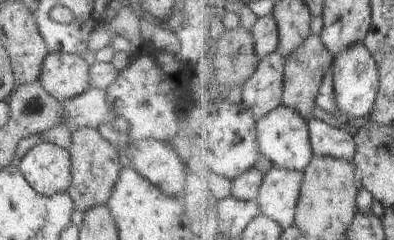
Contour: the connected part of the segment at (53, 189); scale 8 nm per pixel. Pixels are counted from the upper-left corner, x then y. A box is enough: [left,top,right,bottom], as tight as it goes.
[16,142,71,196]

